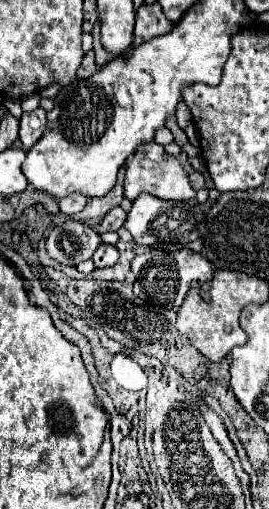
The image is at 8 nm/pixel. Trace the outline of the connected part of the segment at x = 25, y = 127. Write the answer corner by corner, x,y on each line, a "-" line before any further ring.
37,108
33,112
23,112
19,120
19,140
23,142
23,146
31,148
45,132
45,126
47,126
47,120
45,120
43,108

